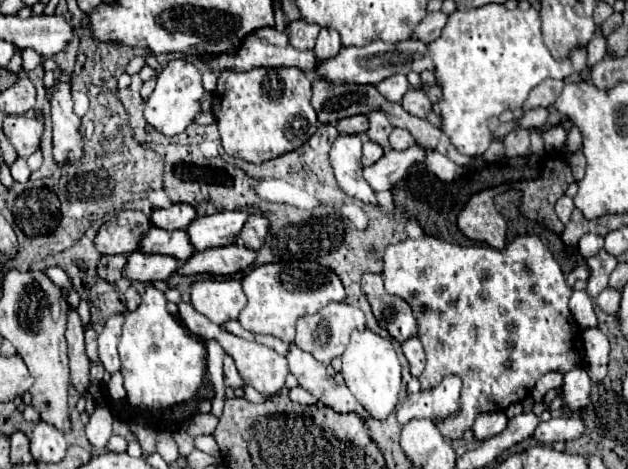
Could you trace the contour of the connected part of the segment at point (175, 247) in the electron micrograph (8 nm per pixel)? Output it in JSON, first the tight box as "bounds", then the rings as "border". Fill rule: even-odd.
{"bounds":[141,226,195,262],"border":[[[155,226],[141,238],[141,250],[145,254],[173,254],[179,262],[189,260],[195,252],[185,230],[163,230]]]}

